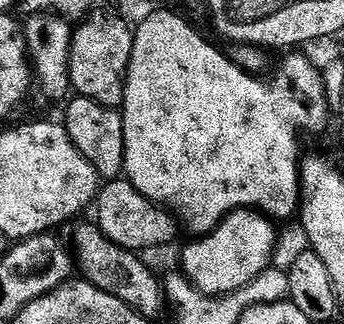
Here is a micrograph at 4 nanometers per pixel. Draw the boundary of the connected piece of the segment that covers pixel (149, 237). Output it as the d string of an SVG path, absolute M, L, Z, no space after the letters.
M120 177L104 182L97 196L99 219L97 225L121 249L136 253L147 253L150 247L163 247L175 239L177 220L166 207L149 201L131 184L126 177Z

